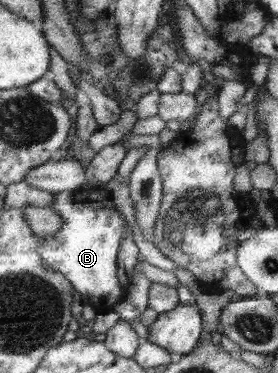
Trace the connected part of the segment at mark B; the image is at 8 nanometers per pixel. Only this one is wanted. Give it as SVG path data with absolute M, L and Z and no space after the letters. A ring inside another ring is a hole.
M80 189L76 192L64 191L55 193L55 199L51 207L57 210L57 213L64 219L63 227L52 236L47 236L40 240L40 255L43 256L47 268L60 271L73 284L75 290L78 291L84 303L90 304L98 313L106 314L115 310L115 306L125 300L127 287L123 286L123 282L119 279L119 255L120 245L125 239L128 226L124 214L116 210L116 204L112 200L108 200L108 196L104 196L102 192L90 192L84 190L86 194L82 194Z

